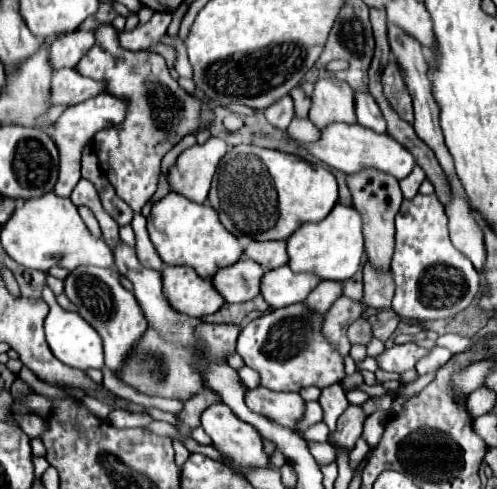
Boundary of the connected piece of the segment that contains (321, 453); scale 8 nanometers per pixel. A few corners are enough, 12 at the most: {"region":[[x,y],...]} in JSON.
{"region":[[309,443],[309,451],[319,465],[335,461],[329,443]]}

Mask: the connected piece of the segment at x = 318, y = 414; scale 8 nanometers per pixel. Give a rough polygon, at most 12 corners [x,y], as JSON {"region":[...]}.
{"region":[[307,401],[299,431],[323,421],[319,401]]}

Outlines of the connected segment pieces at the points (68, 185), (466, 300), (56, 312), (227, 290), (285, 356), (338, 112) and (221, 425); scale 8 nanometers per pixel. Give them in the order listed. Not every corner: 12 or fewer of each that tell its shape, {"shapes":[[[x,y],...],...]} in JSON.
{"shapes":[[[99,93],[67,107],[45,131],[61,155],[53,189],[69,197],[81,155],[101,127],[125,119],[125,103]],[[437,195],[395,217],[393,311],[449,319],[481,275],[449,241]],[[49,305],[45,335],[53,355],[69,367],[103,369],[101,337],[79,313]],[[243,257],[217,271],[227,303],[259,295],[263,267]],[[303,303],[243,327],[237,353],[275,391],[345,377]],[[335,77],[319,79],[309,119],[355,123],[353,89]],[[225,403],[201,413],[213,447],[239,467],[267,467],[261,437]]]}

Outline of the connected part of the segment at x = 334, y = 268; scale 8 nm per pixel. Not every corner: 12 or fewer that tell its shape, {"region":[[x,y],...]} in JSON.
{"region":[[337,203],[287,239],[289,267],[351,279],[363,263],[363,219]]}

